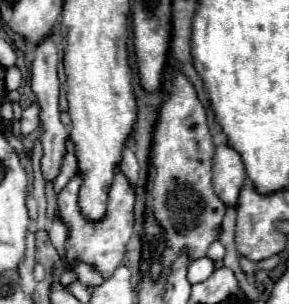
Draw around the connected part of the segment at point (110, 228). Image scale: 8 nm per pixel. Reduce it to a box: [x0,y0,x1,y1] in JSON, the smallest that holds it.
[58,168,134,280]

